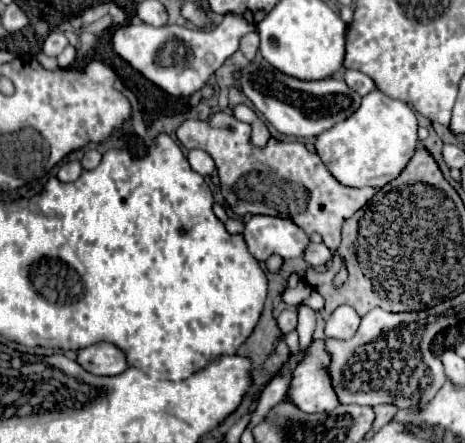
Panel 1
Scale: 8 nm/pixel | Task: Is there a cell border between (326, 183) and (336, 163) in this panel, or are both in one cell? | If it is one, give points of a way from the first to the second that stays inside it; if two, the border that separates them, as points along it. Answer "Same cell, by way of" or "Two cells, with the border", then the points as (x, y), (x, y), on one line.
Two cells, with the border (316, 152), (329, 170), (329, 173), (339, 183), (347, 185), (347, 187), (374, 187), (376, 190)

